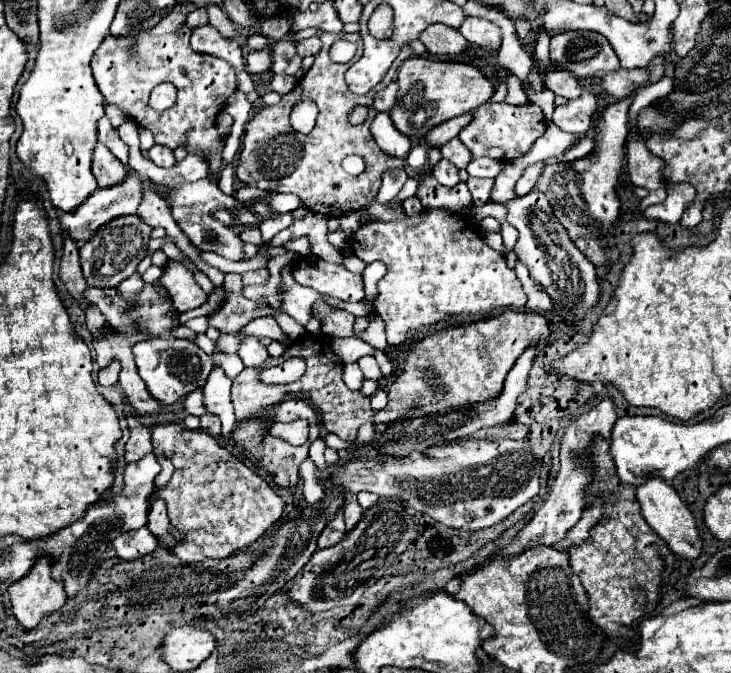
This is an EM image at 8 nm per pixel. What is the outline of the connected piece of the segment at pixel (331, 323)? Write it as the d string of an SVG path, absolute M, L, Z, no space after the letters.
M336 312L336 314L330 314L322 320L322 330L330 336L338 336L338 338L344 338L344 336L350 336L354 334L352 332L352 324L354 324L354 316L348 314L348 312Z

